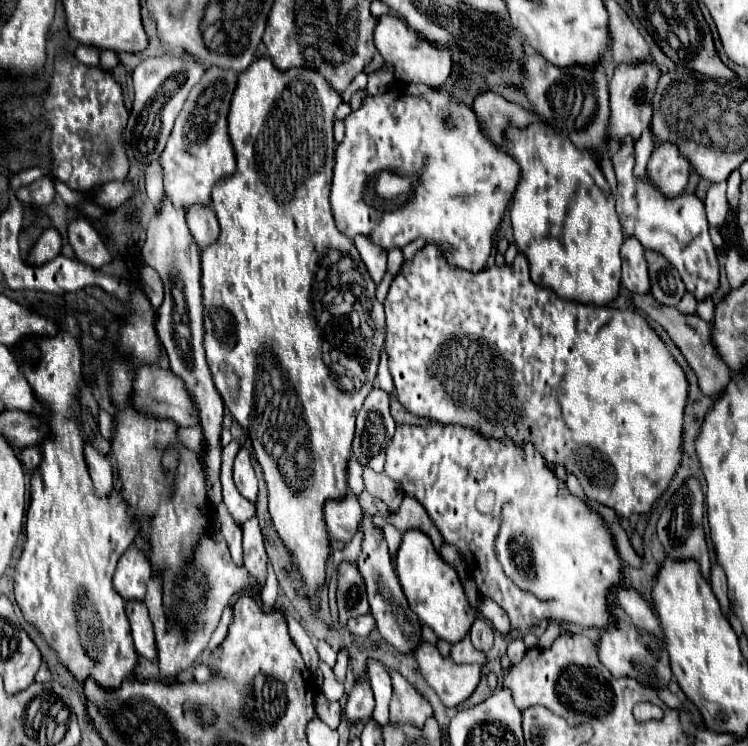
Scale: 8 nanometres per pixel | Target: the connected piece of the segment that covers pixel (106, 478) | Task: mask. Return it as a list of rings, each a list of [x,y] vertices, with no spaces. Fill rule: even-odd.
[[[85,441],[85,445],[83,445],[83,453],[85,453],[87,467],[89,467],[89,475],[97,489],[97,495],[101,495],[101,497],[109,495],[113,489],[113,471],[111,471],[109,457],[97,453],[89,441]]]

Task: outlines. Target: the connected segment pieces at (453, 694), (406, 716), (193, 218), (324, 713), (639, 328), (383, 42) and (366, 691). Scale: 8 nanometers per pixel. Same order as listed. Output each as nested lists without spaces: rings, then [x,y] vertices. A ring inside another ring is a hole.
[[[423,641],[413,657],[417,659],[425,681],[437,691],[445,707],[457,707],[463,703],[481,681],[479,665],[459,665],[451,657],[443,657],[431,643]]]
[[[391,671],[391,679],[393,679],[391,719],[397,723],[411,723],[421,727],[425,719],[433,715],[429,701],[397,671]]]
[[[191,205],[191,209],[187,209],[187,225],[199,249],[205,249],[219,237],[217,217],[211,205]]]
[[[321,691],[315,697],[315,711],[319,713],[319,717],[323,719],[323,723],[327,723],[331,729],[337,729],[339,721],[341,721],[341,707],[337,701],[329,701]]]
[[[425,245],[413,259],[413,263],[403,263],[401,271],[391,283],[391,289],[385,299],[385,317],[387,317],[387,339],[385,353],[389,361],[389,373],[393,377],[395,393],[399,403],[413,415],[433,419],[439,423],[457,423],[457,425],[475,425],[487,437],[509,437],[515,443],[529,441],[545,457],[549,465],[563,465],[569,469],[581,483],[585,495],[605,507],[611,507],[623,517],[631,513],[647,513],[659,495],[669,487],[675,471],[681,465],[683,453],[683,411],[687,405],[687,377],[677,365],[661,337],[647,325],[647,321],[633,311],[581,305],[575,301],[565,301],[557,297],[551,289],[539,287],[529,277],[529,263],[525,255],[517,255],[513,265],[489,267],[479,273],[463,271],[449,267],[439,253],[439,247]]]
[[[383,15],[375,27],[375,47],[393,69],[393,75],[403,83],[425,83],[425,85],[445,85],[451,75],[451,53],[447,49],[437,49],[429,41],[423,41],[407,29],[403,21],[395,15]]]
[[[363,673],[355,681],[355,687],[351,689],[349,699],[347,699],[347,705],[345,705],[349,723],[353,723],[357,719],[363,719],[363,717],[371,719],[373,707],[375,707],[375,701],[373,701],[373,693],[371,693],[371,683],[369,683],[367,673]]]

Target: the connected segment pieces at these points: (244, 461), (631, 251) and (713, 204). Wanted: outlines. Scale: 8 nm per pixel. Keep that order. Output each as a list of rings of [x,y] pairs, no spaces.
[[[241,447],[237,457],[235,457],[233,479],[235,479],[235,485],[237,485],[239,493],[245,499],[249,499],[251,503],[255,503],[255,499],[257,499],[257,477],[255,477],[253,465],[251,465],[251,455],[245,447]]]
[[[627,237],[621,247],[623,259],[623,287],[631,293],[649,293],[647,261],[643,255],[643,245],[635,237]]]
[[[713,183],[707,191],[705,197],[705,207],[707,207],[707,219],[711,227],[719,227],[725,223],[725,217],[729,213],[729,205],[725,199],[725,183]]]

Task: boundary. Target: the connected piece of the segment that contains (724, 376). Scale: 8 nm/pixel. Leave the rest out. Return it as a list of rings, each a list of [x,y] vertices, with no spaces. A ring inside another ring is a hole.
[[[629,295],[629,297],[635,301],[635,305],[639,309],[643,309],[653,321],[657,321],[669,333],[671,341],[679,347],[679,351],[685,355],[687,363],[693,367],[693,371],[695,371],[695,375],[699,379],[699,387],[701,387],[703,395],[707,395],[707,397],[719,397],[721,391],[731,381],[731,371],[725,365],[725,361],[719,357],[719,351],[715,349],[715,345],[713,345],[713,341],[709,337],[709,331],[711,331],[709,323],[705,323],[699,315],[681,315],[677,309],[659,305],[651,295],[643,295],[643,297]],[[703,335],[705,335],[705,339],[703,339]]]

